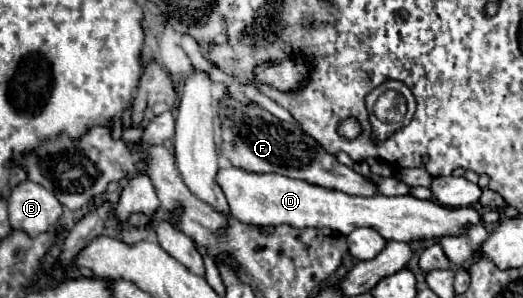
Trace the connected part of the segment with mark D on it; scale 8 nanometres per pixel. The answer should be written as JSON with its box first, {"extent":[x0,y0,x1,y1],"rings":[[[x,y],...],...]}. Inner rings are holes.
{"extent":[217,166,481,242],"rings":[[[235,166],[221,168],[217,172],[217,184],[223,190],[233,218],[243,224],[255,226],[281,226],[289,224],[293,228],[331,228],[341,234],[351,234],[355,228],[369,226],[377,230],[385,240],[413,242],[413,240],[433,240],[443,236],[467,234],[471,226],[481,222],[475,208],[449,208],[433,200],[419,200],[411,194],[407,196],[383,196],[375,194],[371,198],[349,196],[337,190],[325,190],[321,186],[311,186],[301,180],[291,180],[281,174],[259,174],[247,172]]]}

